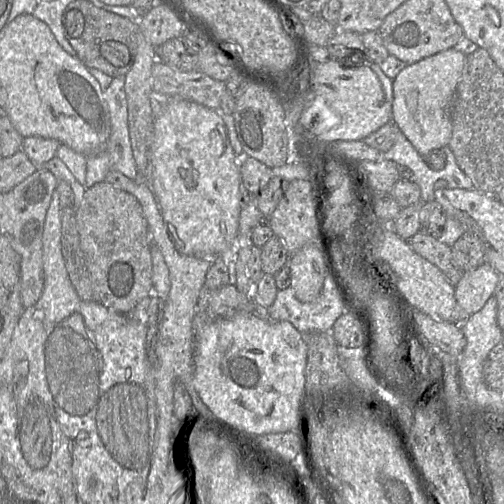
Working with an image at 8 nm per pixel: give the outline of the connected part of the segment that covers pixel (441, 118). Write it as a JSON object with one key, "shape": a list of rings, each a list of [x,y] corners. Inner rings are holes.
{"shape":[[[454,48],[407,64],[393,79],[392,119],[421,156],[449,144],[452,107],[466,55]]]}

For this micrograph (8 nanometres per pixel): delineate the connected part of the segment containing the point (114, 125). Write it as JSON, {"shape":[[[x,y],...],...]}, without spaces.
{"shape":[[[125,76],[115,77],[110,85],[103,91],[104,99],[108,105],[111,133],[104,148],[96,154],[87,155],[87,171],[85,187],[89,188],[96,183],[103,182],[110,171],[118,171],[132,180],[139,180],[139,172],[133,156],[129,128],[128,105],[125,93]]]}

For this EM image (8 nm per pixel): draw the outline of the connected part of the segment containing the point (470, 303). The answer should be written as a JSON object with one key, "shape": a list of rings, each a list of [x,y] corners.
{"shape":[[[488,262],[477,269],[462,274],[455,286],[455,299],[459,308],[467,315],[480,311],[494,294],[500,274]]]}

